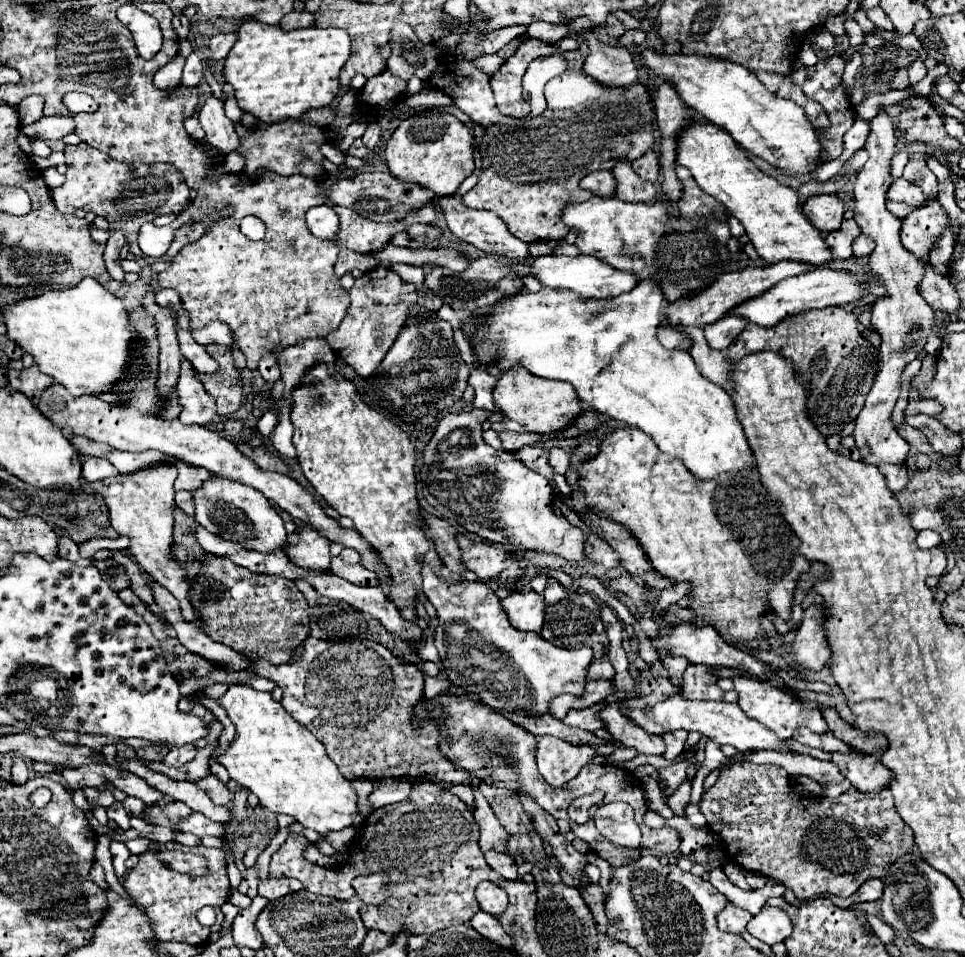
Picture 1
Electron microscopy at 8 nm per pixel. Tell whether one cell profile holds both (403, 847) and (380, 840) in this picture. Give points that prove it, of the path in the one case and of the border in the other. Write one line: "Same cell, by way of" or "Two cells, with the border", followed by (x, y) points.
Same cell, by way of (391, 842)

